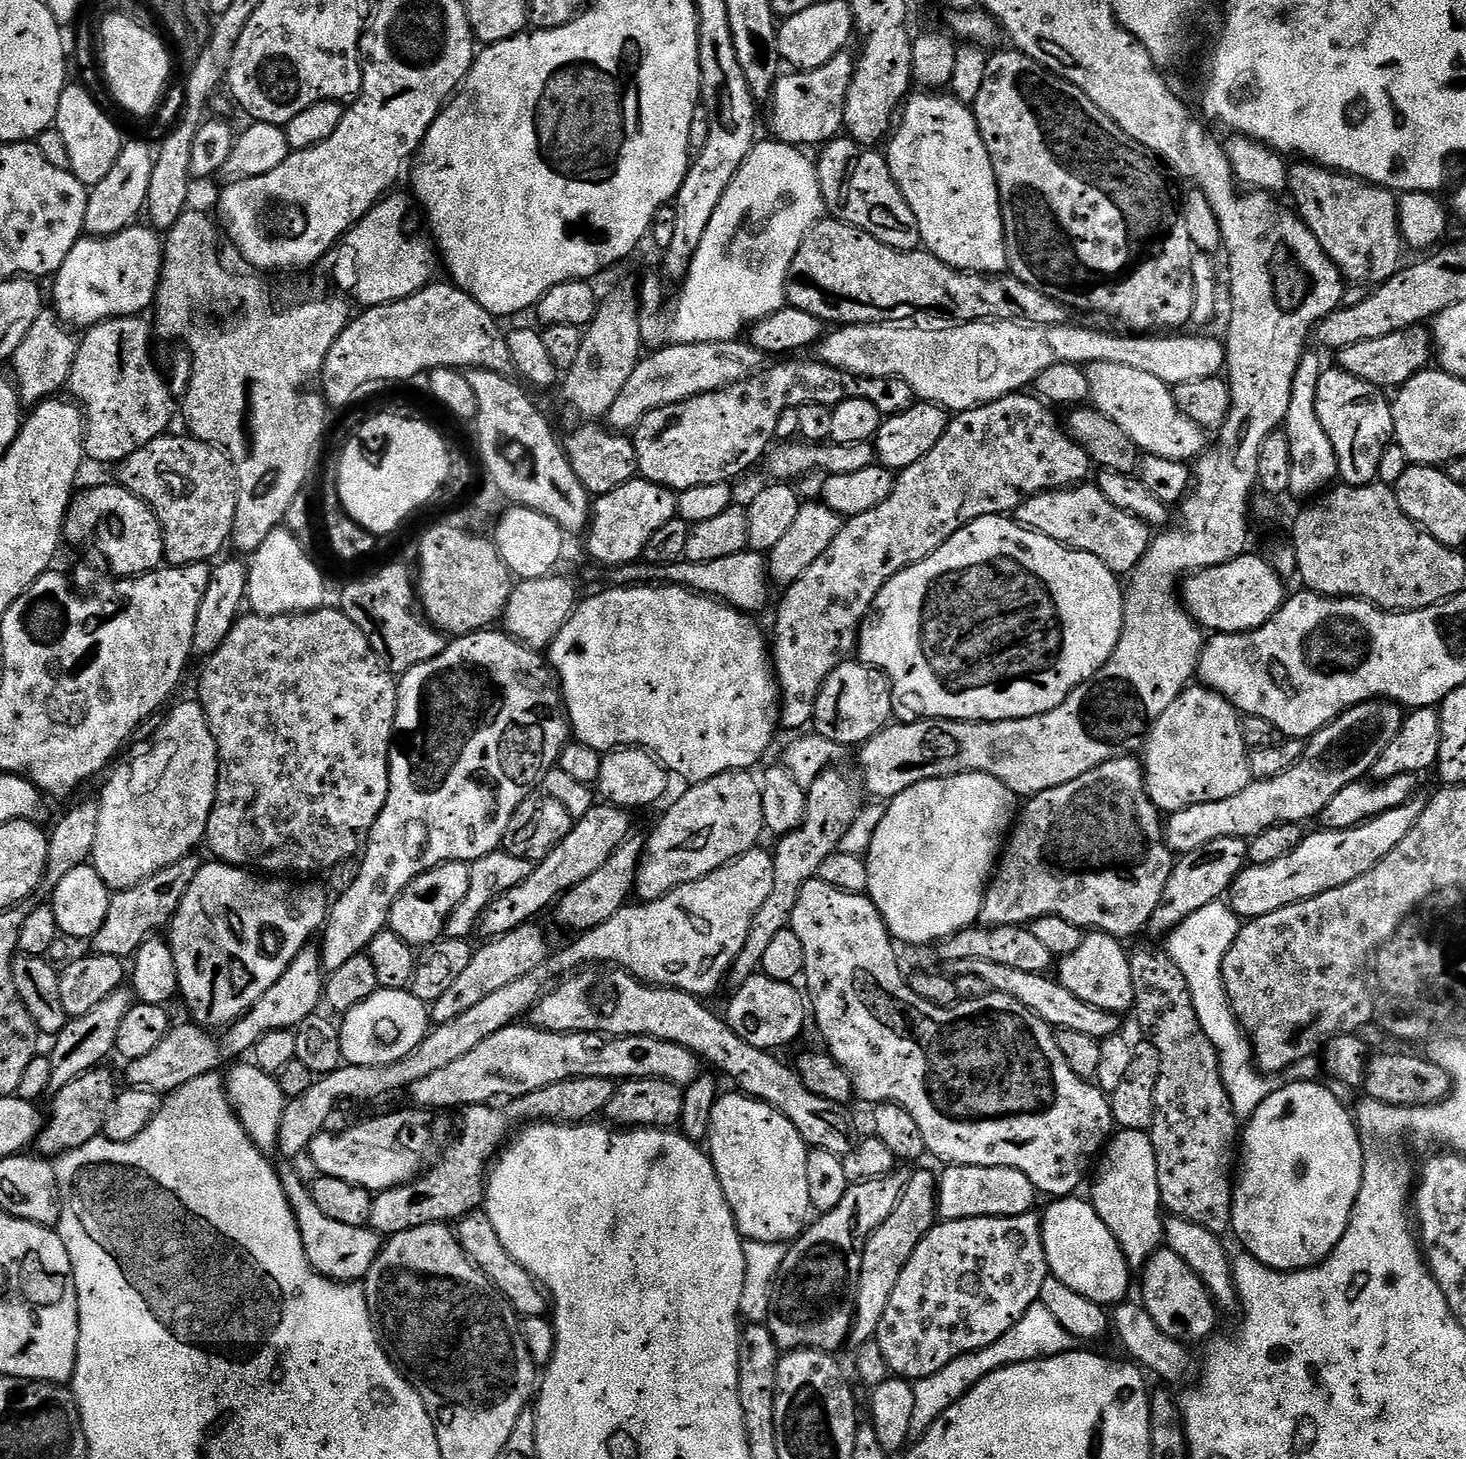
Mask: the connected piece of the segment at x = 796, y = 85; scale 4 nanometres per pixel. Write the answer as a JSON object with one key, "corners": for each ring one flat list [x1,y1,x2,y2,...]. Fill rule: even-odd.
{"corners":[[845,50,840,52,826,66,818,66,807,70,792,70,787,74,781,75,777,79,774,90,770,97,768,108,768,124,772,127,771,135,779,140,781,144,795,144,805,146,804,144,816,144,823,146,830,140,837,139,841,135,844,126,844,103,846,94,850,90,852,75,856,69,856,61,853,53]]}

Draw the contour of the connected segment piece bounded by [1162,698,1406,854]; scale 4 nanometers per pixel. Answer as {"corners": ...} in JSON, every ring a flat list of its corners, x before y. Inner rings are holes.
{"corners":[[1377,698,1363,700,1353,708,1340,713,1332,723,1307,737,1302,758,1296,764,1291,764,1285,772,1271,776,1265,780,1253,779,1251,784,1242,790,1242,794,1234,794,1234,798,1222,798,1222,802,1202,802,1198,806,1183,808,1171,813,1163,825,1164,841,1173,853,1183,854,1190,850,1198,850,1198,846,1206,846,1206,842,1214,842,1214,838,1238,838,1239,836,1251,838,1262,834,1275,824,1300,824,1311,818,1319,817,1320,811,1346,786,1363,781,1371,773,1374,762,1390,746,1394,734,1402,728,1406,715,1405,709,1397,701]]}

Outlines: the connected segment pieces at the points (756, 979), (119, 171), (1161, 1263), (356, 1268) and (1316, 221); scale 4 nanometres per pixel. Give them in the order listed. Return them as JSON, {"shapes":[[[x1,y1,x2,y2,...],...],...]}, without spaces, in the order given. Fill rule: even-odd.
{"shapes":[[[757,974,749,978,745,984,739,985,728,1004,726,1019,728,1024,750,1046,765,1050,780,1050,792,1044,800,1036,804,1028,804,1012,806,1016,806,1000,796,989,795,983,778,982,774,978]],[[132,140,123,145,118,162,114,162,110,174,102,182,91,185,86,206,84,230,89,236,113,236,122,230,133,227,145,211,150,190,153,149,147,148,140,140]],[[1163,1246,1157,1248,1155,1254,1144,1263,1138,1276,1138,1284,1139,1280,1141,1296,1139,1299,1150,1314,1150,1318,1154,1318,1154,1322,1158,1322,1158,1330,1162,1330,1170,1338,1181,1342,1189,1342,1188,1340,1204,1342,1217,1331,1216,1315,1218,1315,1218,1309,1215,1300,1206,1290,1202,1278,1198,1278,1198,1274,1194,1274,1194,1270,1186,1262,1182,1262,1182,1258,1178,1258,1178,1254,1174,1254,1174,1250]],[[292,1168,279,1169,280,1185,290,1202,292,1212,298,1222,298,1230,302,1234,302,1246,306,1250,306,1258,310,1266,328,1280,341,1282,360,1282,367,1276,374,1258,380,1253,382,1237,380,1233,365,1226,346,1226,342,1222,334,1222,334,1218,326,1218,318,1205,314,1203,312,1189]],[[1296,162,1288,170,1287,195,1292,195,1291,203,1301,220,1318,238,1322,250,1338,266,1345,281,1367,286,1384,284,1400,271,1400,255,1406,252,1404,237,1400,235,1400,202,1397,193,1390,188,1360,180,1357,176,1347,176,1344,172,1333,172,1315,162]]]}

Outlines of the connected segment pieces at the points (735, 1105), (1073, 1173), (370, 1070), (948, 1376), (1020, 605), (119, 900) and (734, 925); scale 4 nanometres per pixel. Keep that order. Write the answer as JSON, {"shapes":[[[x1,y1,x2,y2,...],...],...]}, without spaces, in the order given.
{"shapes":[[[739,1090,717,1095,712,1111,712,1125,708,1128,706,1151,712,1157,712,1169,722,1186,722,1194,736,1219,736,1229,744,1240,784,1244,804,1231,813,1211,810,1186,806,1179,806,1162,810,1151,798,1130,779,1110,766,1102,746,1096]],[[819,878,806,882,806,886,802,886,802,890,798,894,798,902,794,902,794,914,792,915,790,927,794,930,794,934,798,934,798,939,802,942,802,951,806,954,802,980,803,983,808,983,808,992,806,988,806,996,810,1001,811,1015,812,1012,816,1015,816,1024,820,1027,821,1038,824,1039,825,1045,823,1044,823,1047,826,1049,828,1055,834,1058,834,1062,838,1062,844,1067,846,1074,852,1079,852,1086,857,1097,861,1096,861,1098,868,1103,868,1106,875,1106,878,1104,900,1104,906,1110,910,1110,910,1114,914,1114,914,1122,918,1122,918,1126,922,1130,922,1138,926,1142,928,1152,931,1153,931,1155,936,1155,940,1160,945,1160,943,1162,945,1165,951,1166,953,1164,965,1164,966,1166,982,1166,983,1168,1013,1168,1014,1170,1022,1170,1022,1174,1026,1174,1026,1178,1030,1178,1030,1182,1036,1187,1037,1193,1044,1195,1045,1192,1045,1194,1048,1195,1048,1198,1068,1198,1075,1193,1072,1191,1083,1182,1084,1175,1086,1175,1087,1172,1089,1175,1094,1161,1101,1155,1104,1145,1108,1143,1110,1137,1113,1135,1114,1125,1112,1123,1112,1105,1103,1088,1097,1086,1095,1083,1078,1078,1078,1074,1074,1074,1072,1064,1066,1062,1066,1058,1062,1054,1057,1033,1046,1021,1042,1018,1038,1018,1038,1014,1026,1010,1026,1006,1022,1006,1022,1002,1018,1002,1014,998,1010,998,1001,992,994,992,991,990,989,990,982,998,960,1000,948,1008,940,1008,939,1005,934,1002,926,1002,926,998,918,998,918,994,914,994,914,990,908,985,906,972,903,972,903,970,900,969,900,960,896,957,897,945,894,943,892,936,888,933,886,922,882,918,882,914,874,906,874,902,869,900,867,895,859,896,858,894,846,894,842,890,834,890,834,886,826,886,826,882,822,882]],[[539,971,526,974,508,986,502,986,502,990,494,990,490,998,482,998,478,1006,470,1006,466,1014,458,1014,458,1018,450,1018,450,1022,435,1025,428,1035,396,1062,379,1064,378,1066,354,1066,344,1064,336,1072,323,1078,317,1078,306,1090,306,1094,298,1094,291,1097,285,1103,282,1122,278,1126,278,1152,279,1155,296,1156,307,1153,308,1146,318,1133,329,1127,328,1119,332,1116,332,1107,339,1100,380,1100,390,1092,402,1092,414,1082,421,1081,434,1070,442,1070,442,1066,450,1066,462,1054,470,1054,478,1042,486,1042,490,1034,517,1023,520,1016,529,1011,532,1005,540,999,544,980]],[[1034,1303,1030,1310,998,1342,990,1346,980,1348,977,1352,971,1352,965,1356,954,1358,938,1374,930,1374,926,1378,915,1381,914,1384,914,1418,910,1418,910,1437,919,1438,934,1426,934,1422,954,1402,958,1402,975,1386,982,1377,990,1375,1011,1364,1021,1364,1031,1360,1042,1360,1046,1356,1060,1356,1063,1352,1073,1351,1077,1347,1078,1340,1071,1336,1066,1330,1062,1330,1062,1325,1054,1319,1054,1314,1046,1310,1042,1303]],[[1007,515,983,516,974,522,965,524,964,528,953,534,942,547,934,550,934,554,930,554,926,559,918,561,917,564,911,564,909,568,902,569,898,574,894,574,894,578,890,578,886,582,886,586,882,586,882,590,874,598,872,609,868,611,863,622,860,623,858,656,863,663,871,664,872,667,886,673,888,681,892,684,892,711,895,719,906,724,913,724,916,720,1017,720,1018,718,1030,718,1038,714,1046,714,1050,710,1057,708,1072,693,1072,689,1077,688,1083,680,1089,680,1094,673,1102,670,1102,666,1106,666,1110,654,1114,654,1114,650,1118,646,1122,635,1122,626,1124,625,1125,593,1122,584,1119,584,1116,580,1119,580,1117,573,1111,572,1102,561,1094,558,1094,554,1086,554,1085,552,1076,551,1075,548,1067,548,1065,544,1060,544,1057,540,1051,540,1051,538,1043,536,1040,532,1034,532,1031,528,1023,528,1015,519,1009,518]],[[189,854,183,856,178,862,166,866,154,874,150,874,150,878,138,882,133,888,127,888,121,892,112,892,108,901,104,925,90,938,90,945,92,944,91,951,97,956,132,958,137,950,140,949,144,940,153,934,159,933,161,931,160,927,163,924,165,927,171,921,172,917,175,916,178,906,190,886,190,882,194,882,194,878,198,874,201,863,201,857,198,858,196,854]],[[760,846,751,848,749,852,743,852,737,860,731,860,709,876,678,886,662,898,629,903,618,910,614,918,606,918,602,926,579,933,569,948,562,949,557,956,555,953,547,961,546,969,548,968,550,975,559,977,585,966,615,966,637,976,646,984,677,988,691,996,708,998,711,992,719,990,720,983,725,983,732,963,738,958,742,946,746,946,746,934,750,934,750,922,754,922,754,914,758,914,762,902,766,902,770,889,774,887,772,852,763,852,762,849]]]}

